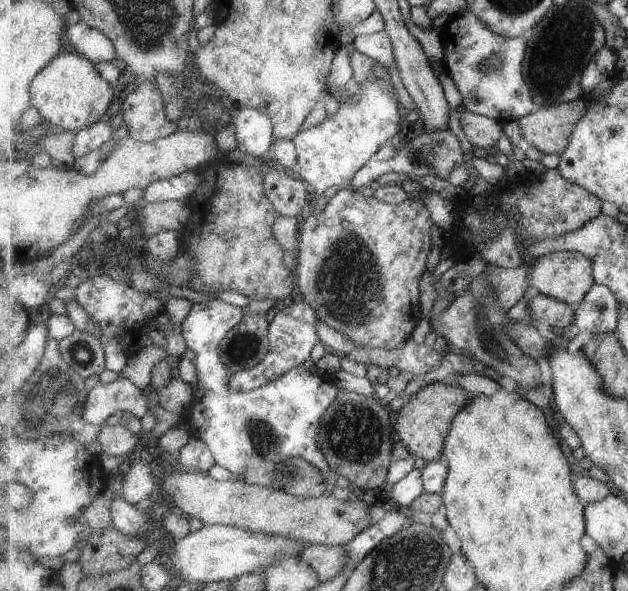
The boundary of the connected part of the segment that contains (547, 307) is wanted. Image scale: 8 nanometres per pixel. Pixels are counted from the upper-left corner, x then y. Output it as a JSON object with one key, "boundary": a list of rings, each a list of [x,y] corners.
{"boundary":[[[532,287],[526,297],[530,298],[528,309],[536,321],[540,319],[548,325],[561,327],[565,332],[575,323],[575,309],[565,301],[544,295]]]}

